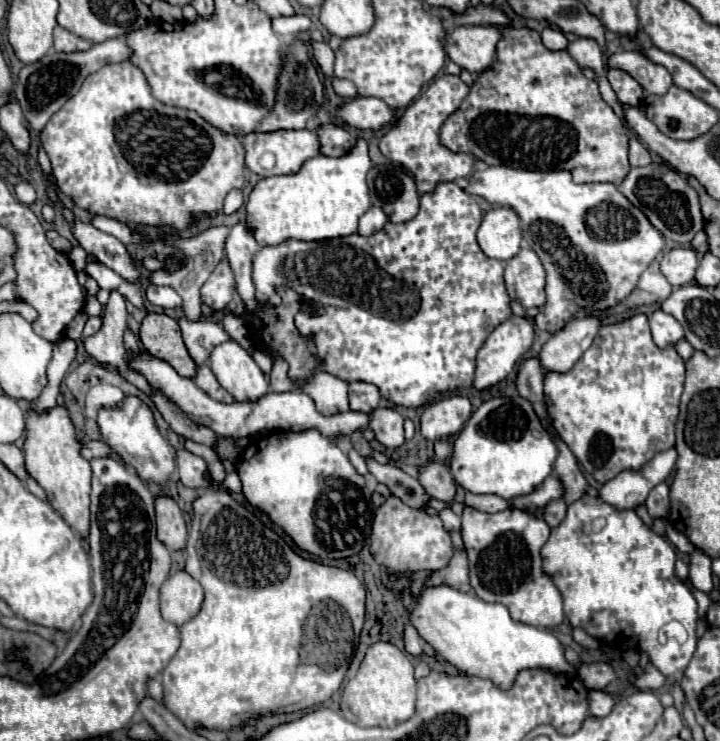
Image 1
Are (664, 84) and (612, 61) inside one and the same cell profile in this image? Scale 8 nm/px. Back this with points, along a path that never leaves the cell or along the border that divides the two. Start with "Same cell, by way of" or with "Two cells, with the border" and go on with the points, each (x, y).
Same cell, by way of (653, 87), (633, 70)

